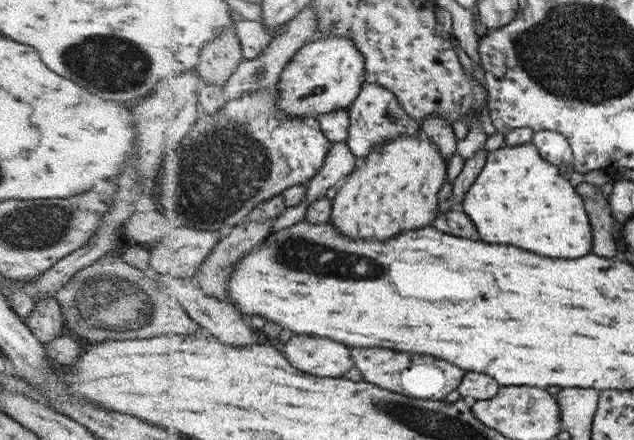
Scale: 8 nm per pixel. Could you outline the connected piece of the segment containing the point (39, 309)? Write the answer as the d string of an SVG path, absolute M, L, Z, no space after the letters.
M43 297L36 303L25 324L42 345L67 332L61 307L54 297Z

